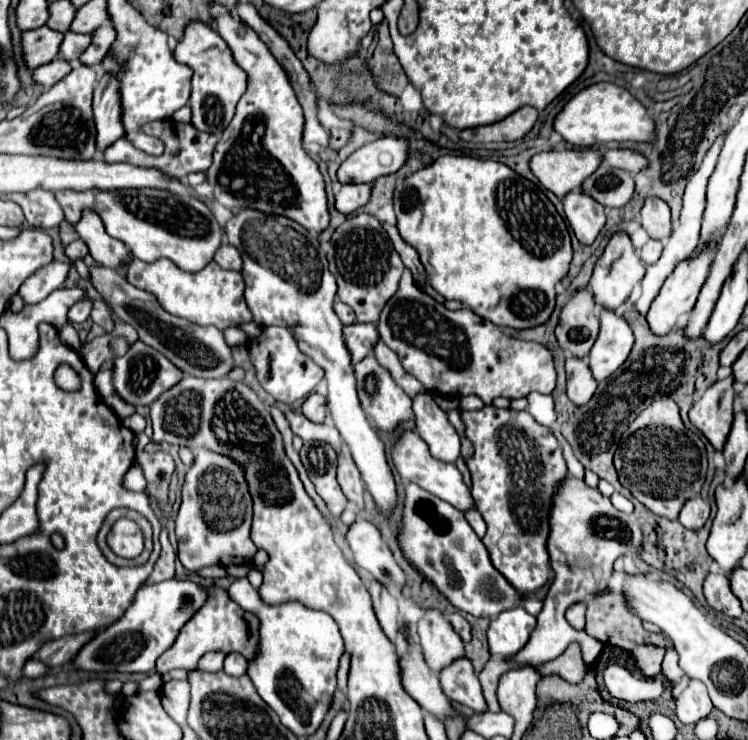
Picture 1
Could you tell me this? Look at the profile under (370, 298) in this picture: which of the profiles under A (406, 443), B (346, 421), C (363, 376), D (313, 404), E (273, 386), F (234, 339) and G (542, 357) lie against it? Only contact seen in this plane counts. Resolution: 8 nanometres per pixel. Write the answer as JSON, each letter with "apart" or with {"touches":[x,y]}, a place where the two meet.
{"A":"apart","B":{"touches":[332,274]},"C":"apart","D":"apart","E":"apart","F":"apart","G":{"touches":[390,297]}}

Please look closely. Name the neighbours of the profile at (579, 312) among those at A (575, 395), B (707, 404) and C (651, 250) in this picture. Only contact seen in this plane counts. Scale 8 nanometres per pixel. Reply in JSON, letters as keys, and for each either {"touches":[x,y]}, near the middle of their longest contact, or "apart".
{"A":{"touches":[576,357]},"B":"apart","C":"apart"}

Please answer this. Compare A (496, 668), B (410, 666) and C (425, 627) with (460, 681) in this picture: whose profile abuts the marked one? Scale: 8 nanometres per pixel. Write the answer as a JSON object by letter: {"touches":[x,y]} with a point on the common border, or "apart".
{"A":{"touches":[482,692]},"B":{"touches":[442,689]},"C":{"touches":[451,662]}}

